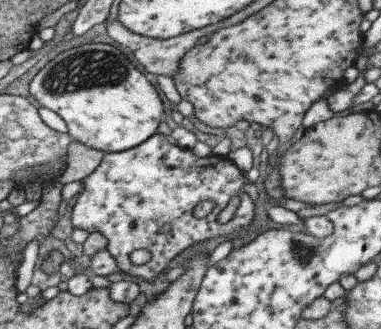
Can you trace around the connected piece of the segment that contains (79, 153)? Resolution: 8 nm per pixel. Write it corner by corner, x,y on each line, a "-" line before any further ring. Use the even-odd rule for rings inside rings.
71,140
66,151
66,166
60,171
58,181
65,184
82,180
99,165
104,154
104,151

